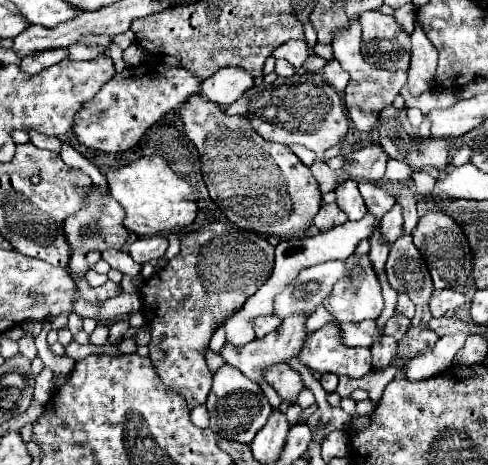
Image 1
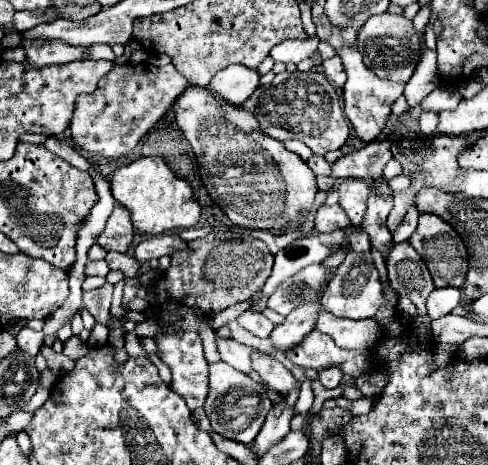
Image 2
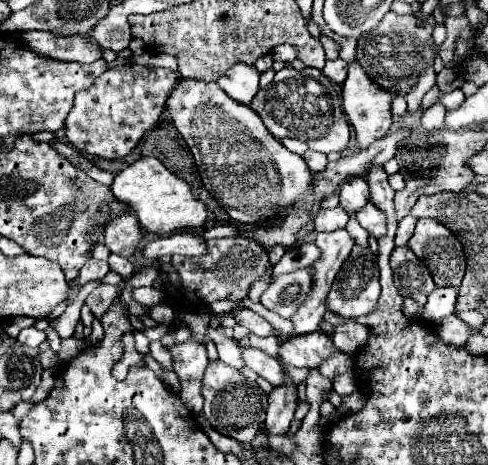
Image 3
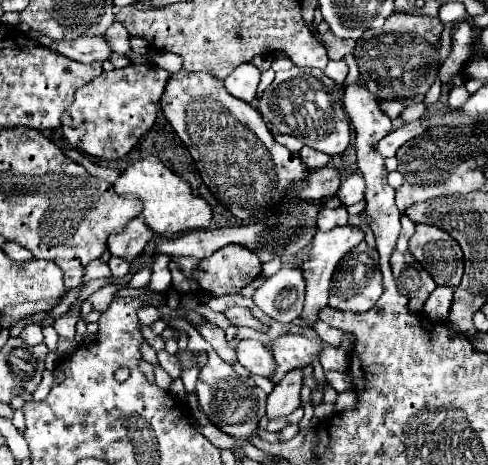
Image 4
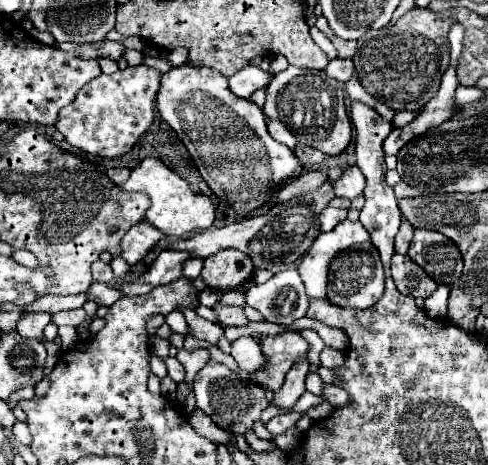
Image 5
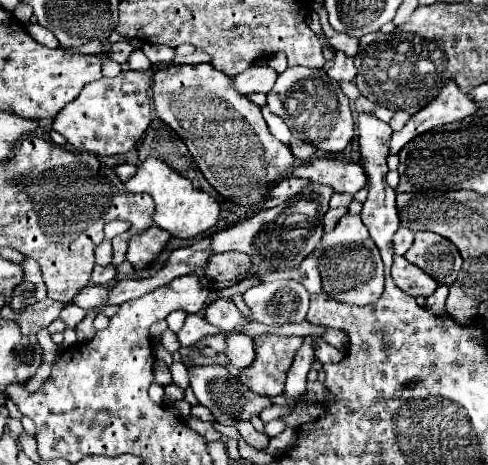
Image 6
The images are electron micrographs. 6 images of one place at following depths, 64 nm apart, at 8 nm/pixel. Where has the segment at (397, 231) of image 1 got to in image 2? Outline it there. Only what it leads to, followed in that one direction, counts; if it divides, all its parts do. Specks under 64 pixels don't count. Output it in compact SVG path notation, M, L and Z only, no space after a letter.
M398 124L394 134L392 134L392 154L394 158L402 164L404 174L410 176L412 184L404 192L394 194L394 208L388 216L388 228L390 232L396 230L396 226L402 222L410 206L414 206L414 198L422 188L438 188L438 190L448 190L454 180L460 176L460 166L458 166L458 156L466 152L468 142L458 136L444 136L444 134L434 134L434 136L424 136L424 134L414 134L410 132L404 124Z

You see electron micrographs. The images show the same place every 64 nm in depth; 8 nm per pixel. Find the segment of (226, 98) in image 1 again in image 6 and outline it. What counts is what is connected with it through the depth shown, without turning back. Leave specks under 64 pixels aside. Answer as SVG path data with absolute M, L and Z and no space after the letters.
M250 66L248 70L240 72L234 78L236 90L242 94L250 94L250 92L262 92L268 94L276 82L278 72L270 66Z

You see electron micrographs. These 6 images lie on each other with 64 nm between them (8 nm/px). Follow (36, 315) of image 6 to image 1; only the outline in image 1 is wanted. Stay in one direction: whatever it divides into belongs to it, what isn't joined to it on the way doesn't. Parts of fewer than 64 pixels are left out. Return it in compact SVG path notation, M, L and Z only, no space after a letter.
M26 334L24 338L20 338L18 344L20 344L20 354L22 356L26 356L28 360L36 358L36 346L34 346L34 336L32 334Z

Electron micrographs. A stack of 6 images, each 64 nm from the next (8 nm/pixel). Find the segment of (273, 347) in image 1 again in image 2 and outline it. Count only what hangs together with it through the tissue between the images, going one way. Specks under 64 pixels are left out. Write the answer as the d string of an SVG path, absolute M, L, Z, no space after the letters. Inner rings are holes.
M316 300L316 302L306 302L298 306L294 312L290 312L286 316L286 324L276 326L270 334L270 340L274 342L274 346L280 352L288 352L296 344L300 344L300 340L304 340L304 336L314 330L320 310L322 310L322 304ZM222 338L218 340L218 348L220 348L220 358L224 362L228 362L232 368L248 374L250 372L250 354L256 352L254 348L242 346L232 338Z

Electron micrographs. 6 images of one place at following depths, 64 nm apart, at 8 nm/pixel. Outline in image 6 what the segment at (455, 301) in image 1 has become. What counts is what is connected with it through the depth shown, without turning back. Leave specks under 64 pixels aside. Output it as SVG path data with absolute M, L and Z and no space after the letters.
M440 284L440 286L436 288L436 292L426 298L426 308L432 310L432 312L436 312L436 314L444 314L446 313L445 304L447 298L448 286L442 286L442 284Z

